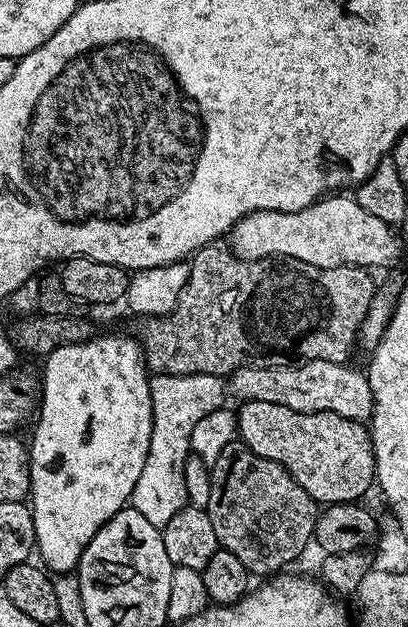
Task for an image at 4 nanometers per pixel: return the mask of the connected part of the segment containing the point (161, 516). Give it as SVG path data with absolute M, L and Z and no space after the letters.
M152 374L148 383L152 401L150 452L146 452L146 464L138 475L138 484L134 484L130 506L142 512L150 524L162 528L178 516L183 506L189 505L188 478L184 475L184 469L192 454L194 428L202 416L225 405L226 382L215 374Z

